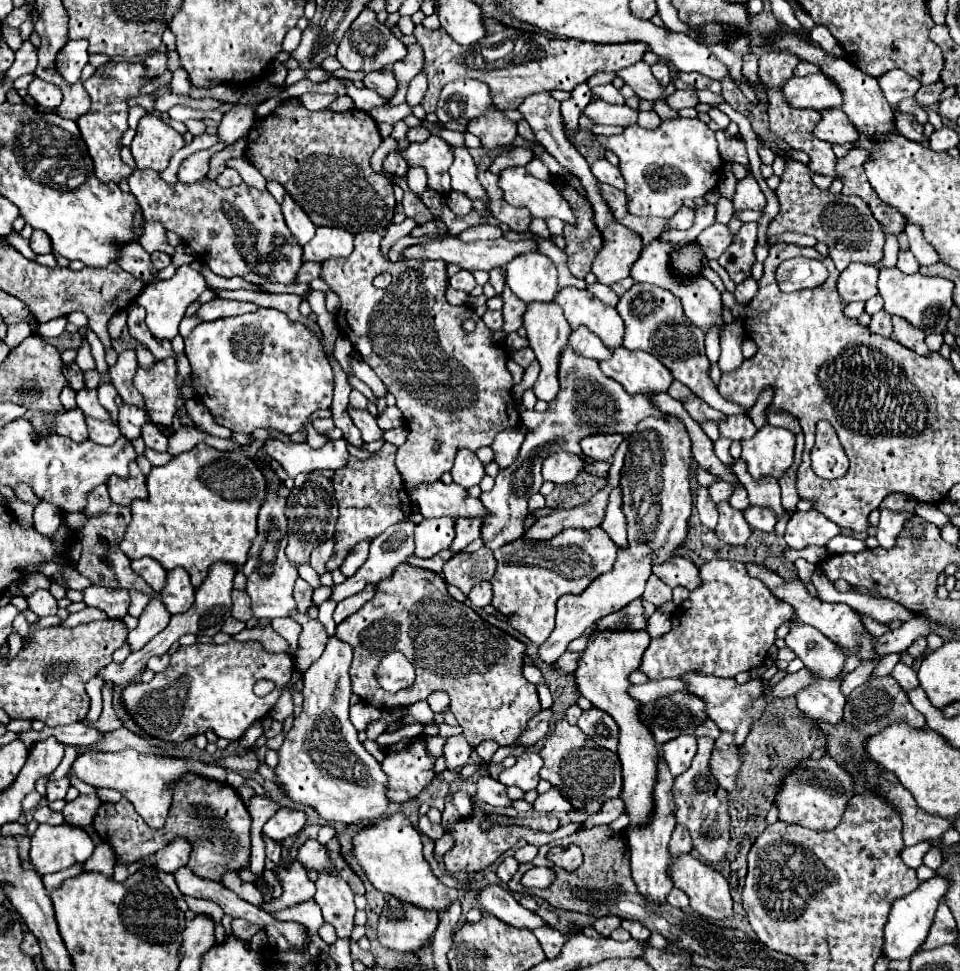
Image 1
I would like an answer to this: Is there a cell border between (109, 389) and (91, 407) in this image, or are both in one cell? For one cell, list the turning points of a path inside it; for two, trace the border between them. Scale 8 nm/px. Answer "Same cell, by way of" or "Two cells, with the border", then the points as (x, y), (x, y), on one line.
Two cells, with the border (96, 390), (100, 404), (102, 404), (102, 406), (104, 406), (104, 408), (106, 408), (108, 412), (110, 412), (110, 416), (112, 416), (113, 422)

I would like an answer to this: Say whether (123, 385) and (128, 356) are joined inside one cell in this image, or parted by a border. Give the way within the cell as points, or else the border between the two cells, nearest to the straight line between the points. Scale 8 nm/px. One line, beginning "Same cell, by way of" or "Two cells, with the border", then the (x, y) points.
Same cell, by way of (119, 371)

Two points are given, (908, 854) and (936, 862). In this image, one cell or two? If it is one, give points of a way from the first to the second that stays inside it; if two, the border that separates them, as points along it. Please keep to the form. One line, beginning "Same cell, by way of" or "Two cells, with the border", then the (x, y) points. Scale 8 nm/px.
Two cells, with the border (923, 864), (923, 857), (929, 852), (931, 846)

